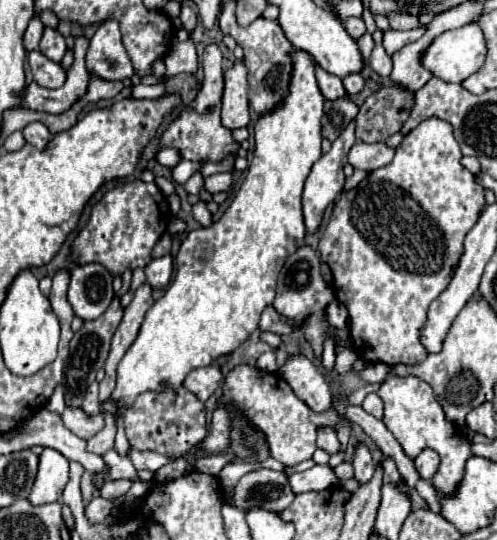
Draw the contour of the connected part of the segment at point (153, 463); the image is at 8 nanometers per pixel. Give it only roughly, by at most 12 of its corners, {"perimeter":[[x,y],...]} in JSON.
{"perimeter":[[129,447],[127,457],[135,469],[157,471],[177,459],[155,451]]}

